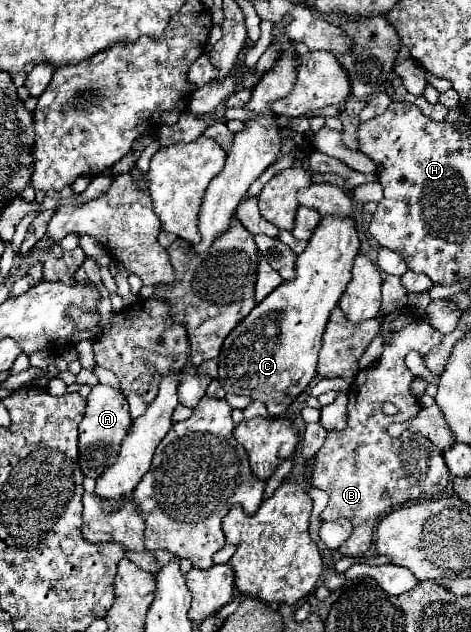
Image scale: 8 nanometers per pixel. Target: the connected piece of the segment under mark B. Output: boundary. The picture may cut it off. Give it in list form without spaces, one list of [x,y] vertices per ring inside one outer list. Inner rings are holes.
[[[412,322],[396,332],[392,342],[384,346],[378,362],[358,372],[354,378],[354,384],[348,390],[348,426],[342,432],[328,432],[324,446],[316,454],[310,486],[320,488],[330,496],[320,518],[348,518],[354,526],[352,536],[338,550],[342,556],[362,556],[372,546],[380,516],[386,516],[392,508],[406,502],[438,498],[450,482],[450,472],[442,458],[442,450],[430,440],[410,430],[404,430],[398,438],[388,434],[390,424],[404,422],[422,410],[418,398],[410,394],[410,382],[414,376],[404,364],[406,354],[410,350],[418,350],[426,356],[440,342],[442,334],[424,322]],[[384,402],[396,404],[400,414],[386,416],[382,412]]]

